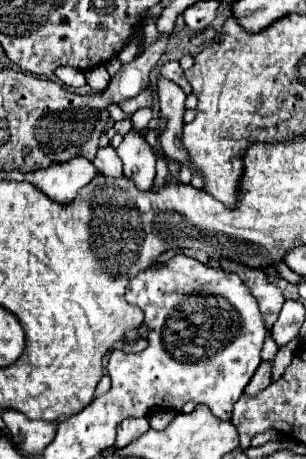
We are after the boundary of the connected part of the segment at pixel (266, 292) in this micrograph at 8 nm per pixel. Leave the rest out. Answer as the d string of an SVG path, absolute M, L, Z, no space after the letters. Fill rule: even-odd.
M224 261L222 269L240 275L240 279L248 285L248 289L252 291L252 295L258 301L258 307L260 307L260 313L264 317L266 329L272 331L272 325L274 325L282 305L284 305L284 295L278 289L278 285L272 283L262 269L250 269L250 267L244 267L240 263L236 265L232 261Z

